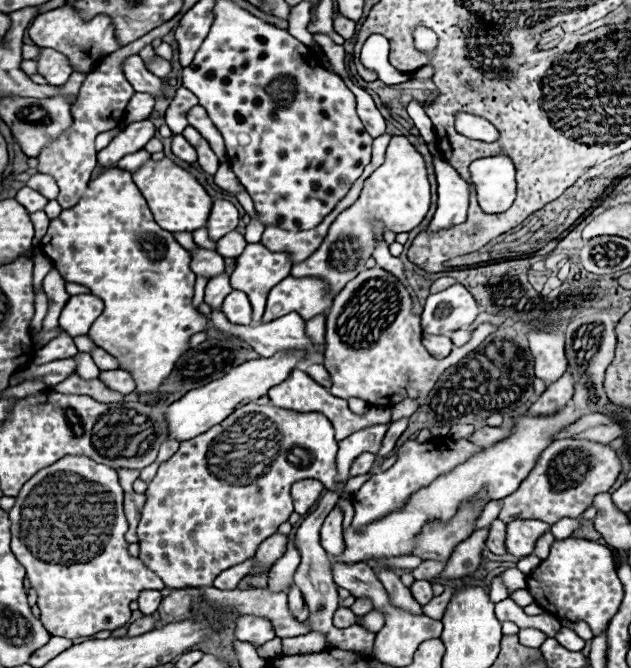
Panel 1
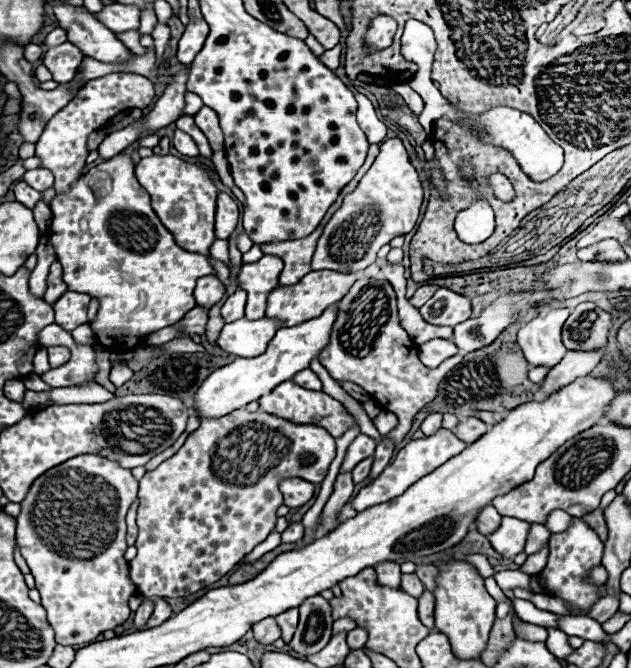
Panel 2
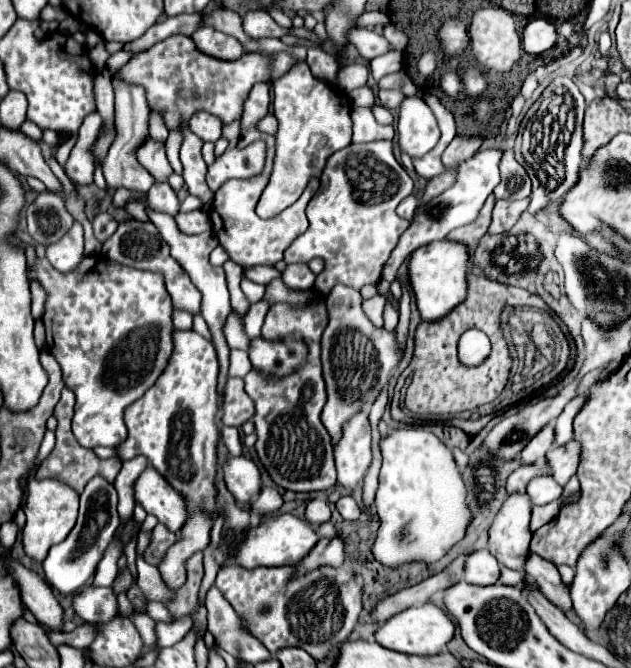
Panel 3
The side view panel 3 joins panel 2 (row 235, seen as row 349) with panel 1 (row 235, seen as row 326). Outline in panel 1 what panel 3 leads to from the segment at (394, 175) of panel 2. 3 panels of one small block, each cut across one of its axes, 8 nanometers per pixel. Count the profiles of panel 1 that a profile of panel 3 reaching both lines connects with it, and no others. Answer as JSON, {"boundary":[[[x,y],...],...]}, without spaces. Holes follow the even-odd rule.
{"boundary":[[[392,136],[386,148],[386,160],[378,166],[370,178],[366,178],[360,198],[346,208],[330,226],[320,248],[306,260],[292,266],[292,276],[318,276],[324,278],[332,292],[338,294],[350,280],[364,270],[368,258],[376,248],[376,232],[372,220],[384,220],[384,230],[392,232],[410,232],[416,228],[430,208],[430,182],[424,160],[420,152],[404,138]]]}

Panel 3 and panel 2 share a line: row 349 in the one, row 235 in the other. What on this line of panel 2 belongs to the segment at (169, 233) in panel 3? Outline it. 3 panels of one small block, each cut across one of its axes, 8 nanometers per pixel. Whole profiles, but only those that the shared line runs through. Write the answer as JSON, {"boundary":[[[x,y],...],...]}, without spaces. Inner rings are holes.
{"boundary":[[[224,192],[218,194],[218,208],[216,208],[216,238],[226,240],[240,220],[240,208],[236,200]]]}

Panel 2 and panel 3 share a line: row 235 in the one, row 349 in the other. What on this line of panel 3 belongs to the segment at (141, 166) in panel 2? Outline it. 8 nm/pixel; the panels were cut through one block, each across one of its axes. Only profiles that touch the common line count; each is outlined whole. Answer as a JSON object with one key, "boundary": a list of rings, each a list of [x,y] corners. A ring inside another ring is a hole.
{"boundary":[[[174,330],[172,342],[174,350],[162,376],[140,400],[136,400],[124,412],[128,438],[118,446],[118,456],[120,460],[146,456],[148,462],[158,472],[162,472],[162,476],[174,488],[182,490],[188,500],[190,518],[178,532],[182,540],[168,550],[164,562],[160,564],[160,574],[168,588],[180,588],[186,580],[186,558],[198,550],[204,550],[210,542],[212,522],[204,516],[204,512],[214,512],[216,498],[216,448],[220,436],[216,426],[218,360],[212,342],[194,330]]]}

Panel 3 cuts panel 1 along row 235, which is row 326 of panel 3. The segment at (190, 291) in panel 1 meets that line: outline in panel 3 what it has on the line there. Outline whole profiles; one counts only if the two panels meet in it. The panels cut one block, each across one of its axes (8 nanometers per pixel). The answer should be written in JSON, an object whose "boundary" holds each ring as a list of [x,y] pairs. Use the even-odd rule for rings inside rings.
{"boundary":[[[96,254],[86,256],[70,274],[62,274],[54,270],[50,262],[38,258],[34,272],[28,270],[28,276],[38,278],[48,290],[44,314],[46,346],[62,368],[64,384],[76,394],[72,432],[78,444],[90,450],[96,446],[116,448],[126,440],[124,410],[158,380],[172,354],[172,302],[164,288],[162,274],[120,266],[116,262],[108,264],[104,254]]]}

